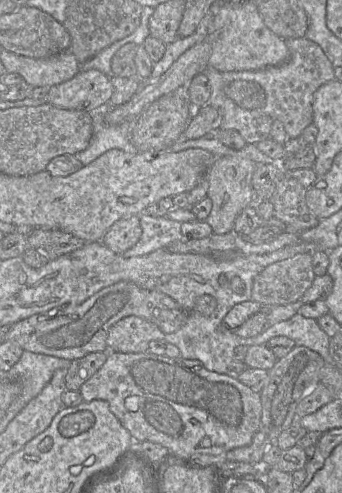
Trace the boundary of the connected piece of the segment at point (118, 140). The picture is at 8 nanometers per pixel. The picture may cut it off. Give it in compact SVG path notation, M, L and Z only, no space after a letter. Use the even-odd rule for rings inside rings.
M109 105L92 110L93 134L88 147L74 156L84 165L88 165L110 149L121 149L127 153L137 153L136 147L131 142L132 121L119 125L108 125L104 115Z

